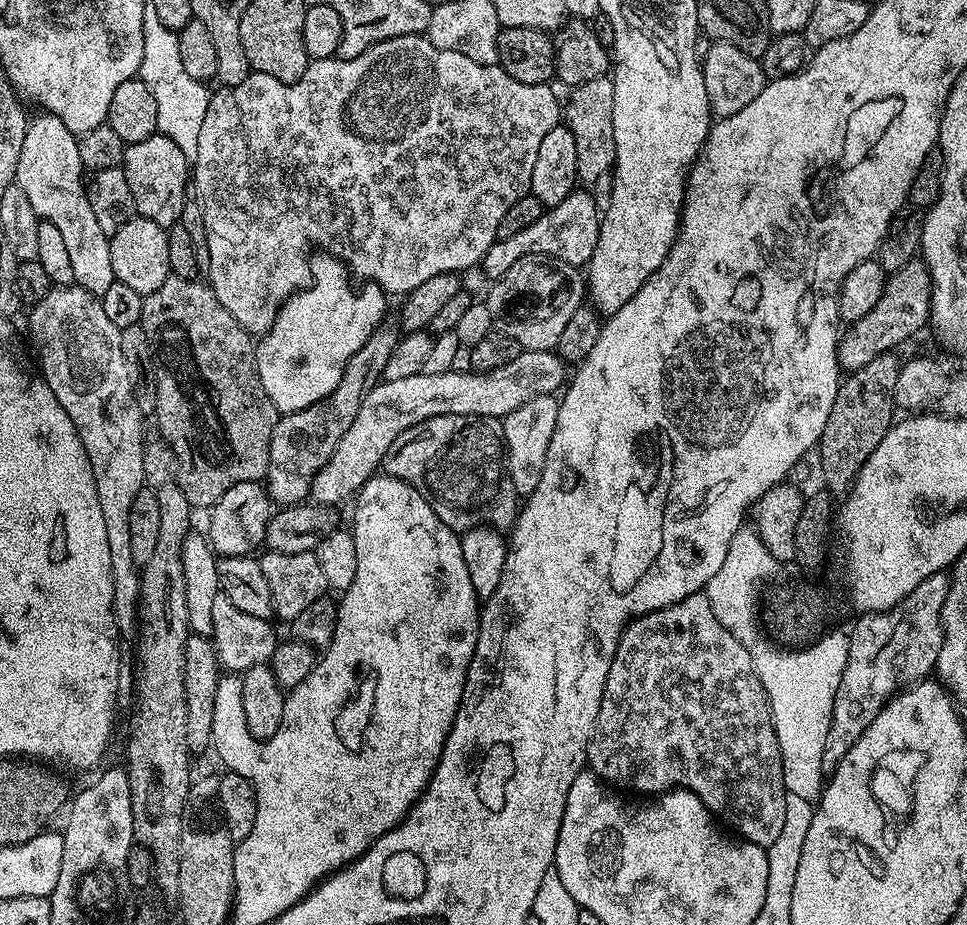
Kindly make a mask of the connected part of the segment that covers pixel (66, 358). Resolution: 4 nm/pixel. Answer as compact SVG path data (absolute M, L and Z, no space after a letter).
M54 286L46 294L46 298L42 298L42 302L31 305L28 316L28 332L32 335L32 344L36 347L35 359L38 361L39 371L42 373L46 383L50 386L50 390L54 390L54 398L58 398L58 402L62 402L62 410L66 410L66 414L70 414L70 422L74 422L74 426L78 430L78 438L82 442L82 446L86 450L86 458L90 458L90 470L94 470L94 482L98 486L98 503L102 505L102 518L106 521L106 539L110 541L110 566L114 574L114 598L112 599L112 611L116 613L116 627L121 633L135 633L138 628L138 609L140 607L140 573L141 569L134 562L134 558L130 554L130 506L134 506L134 498L138 498L141 488L145 487L144 483L144 445L146 443L146 435L144 436L144 424L138 406L134 402L134 394L132 393L132 375L128 372L126 362L122 358L122 342L120 341L120 330L118 326L114 326L114 322L110 322L110 317L106 315L106 310L102 310L99 299L91 295L84 288L77 286Z

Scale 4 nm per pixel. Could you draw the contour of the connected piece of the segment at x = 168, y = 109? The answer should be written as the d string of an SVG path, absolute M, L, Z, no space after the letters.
M150 6L144 9L142 34L142 62L138 79L150 86L150 94L154 94L154 102L158 102L159 135L170 138L170 142L176 143L178 150L182 150L182 154L194 162L198 158L198 133L202 130L202 121L206 119L209 85L203 80L190 78L178 54L177 33L162 26Z

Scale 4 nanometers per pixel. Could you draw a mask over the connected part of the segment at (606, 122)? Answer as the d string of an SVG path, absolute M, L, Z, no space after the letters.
M607 75L591 78L573 87L566 96L562 108L563 123L574 134L574 146L578 149L577 177L593 182L602 174L611 172L616 162L614 142L614 86Z

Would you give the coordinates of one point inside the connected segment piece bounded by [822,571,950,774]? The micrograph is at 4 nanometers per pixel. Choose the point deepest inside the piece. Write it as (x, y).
(890, 651)

